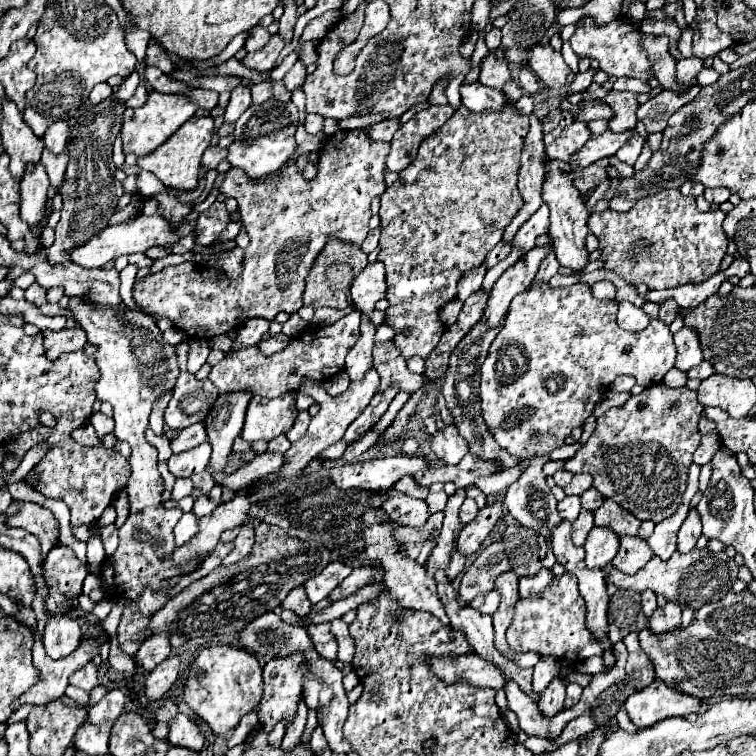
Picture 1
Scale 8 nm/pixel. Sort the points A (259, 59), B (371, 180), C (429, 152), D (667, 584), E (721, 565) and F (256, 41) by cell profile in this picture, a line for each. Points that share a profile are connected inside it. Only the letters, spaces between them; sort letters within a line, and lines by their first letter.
A
B
C
D E
F

